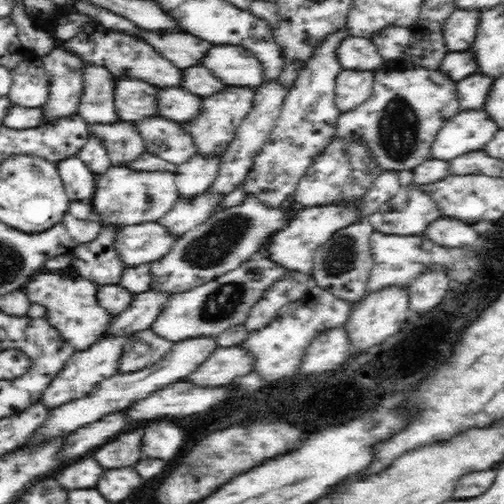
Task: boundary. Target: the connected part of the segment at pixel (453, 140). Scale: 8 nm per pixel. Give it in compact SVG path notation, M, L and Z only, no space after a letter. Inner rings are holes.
M484 108L460 109L436 135L431 158L452 161L468 152L484 150L499 129Z

